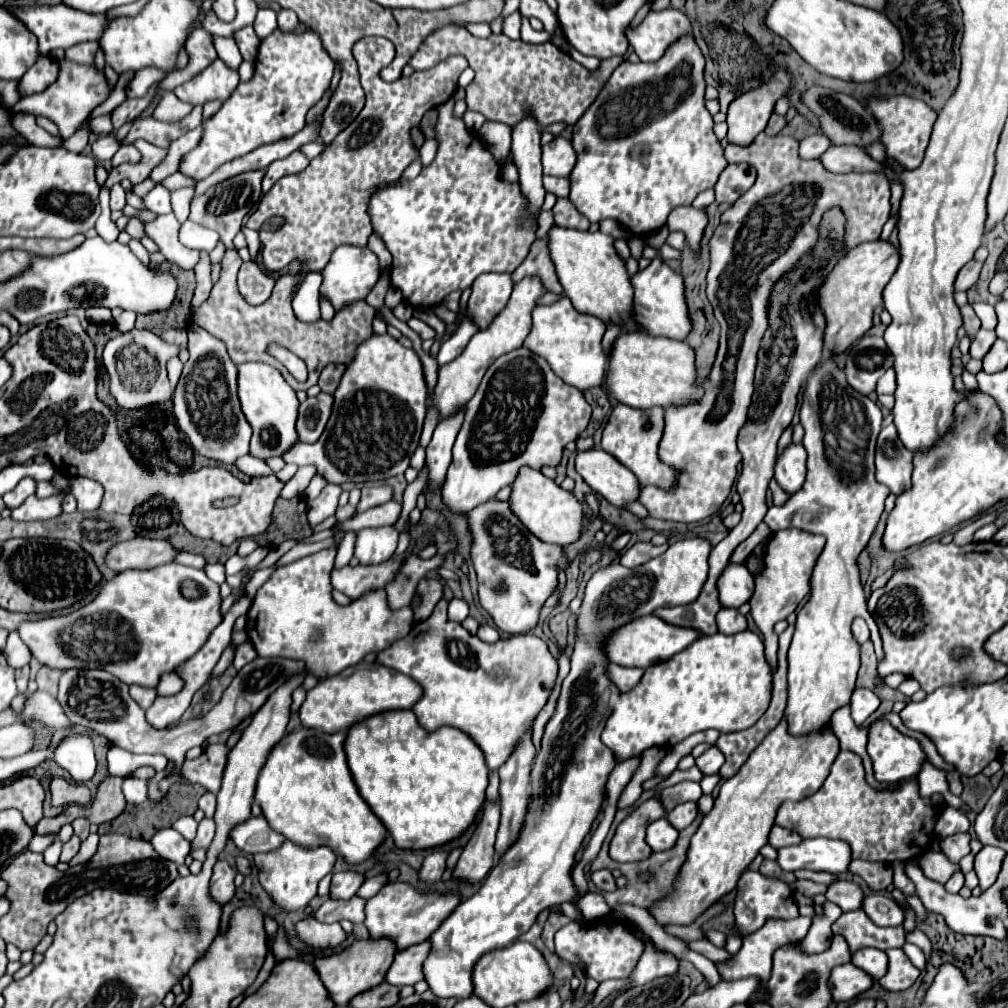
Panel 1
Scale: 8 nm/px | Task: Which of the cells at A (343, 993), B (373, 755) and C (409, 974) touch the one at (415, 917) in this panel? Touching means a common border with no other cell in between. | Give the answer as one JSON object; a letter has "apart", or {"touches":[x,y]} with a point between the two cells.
{"A":{"touches":[386,938]},"B":"apart","C":{"touches":[413,944]}}

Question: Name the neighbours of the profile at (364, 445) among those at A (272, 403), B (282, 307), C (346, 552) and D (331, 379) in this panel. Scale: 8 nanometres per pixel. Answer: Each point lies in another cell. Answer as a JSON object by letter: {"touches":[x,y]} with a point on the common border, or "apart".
{"A":{"touches":[290,449]},"B":{"touches":[358,347]},"C":"apart","D":{"touches":[340,380]}}

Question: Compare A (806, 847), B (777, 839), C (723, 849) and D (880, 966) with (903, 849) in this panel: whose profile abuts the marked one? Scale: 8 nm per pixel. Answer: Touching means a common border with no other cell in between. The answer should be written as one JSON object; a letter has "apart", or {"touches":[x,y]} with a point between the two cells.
{"A":{"touches":[834,839]},"B":{"touches":[790,828]},"C":{"touches":[808,795]},"D":"apart"}

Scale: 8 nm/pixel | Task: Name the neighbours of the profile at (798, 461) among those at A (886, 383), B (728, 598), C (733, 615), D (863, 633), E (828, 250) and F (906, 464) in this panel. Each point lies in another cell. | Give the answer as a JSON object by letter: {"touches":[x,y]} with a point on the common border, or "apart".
{"A":"apart","B":"apart","C":"apart","D":"apart","E":{"touches":[774,465]},"F":"apart"}

